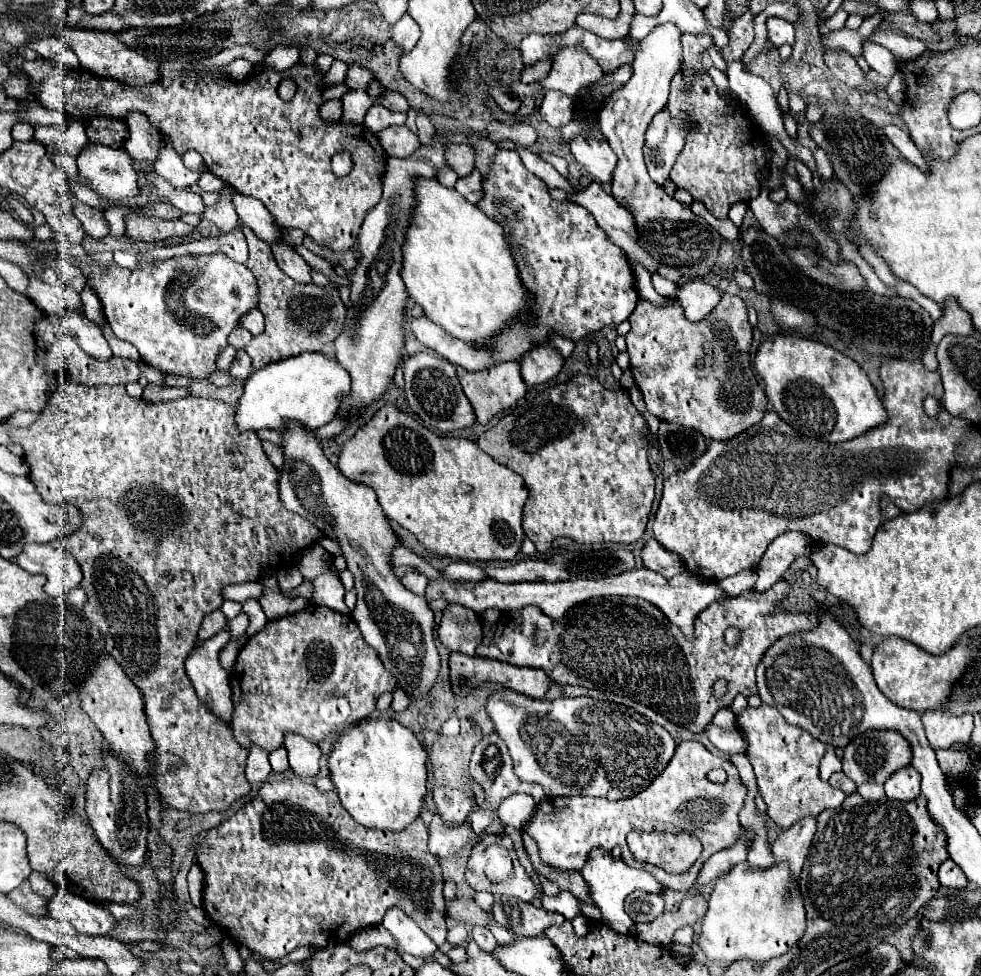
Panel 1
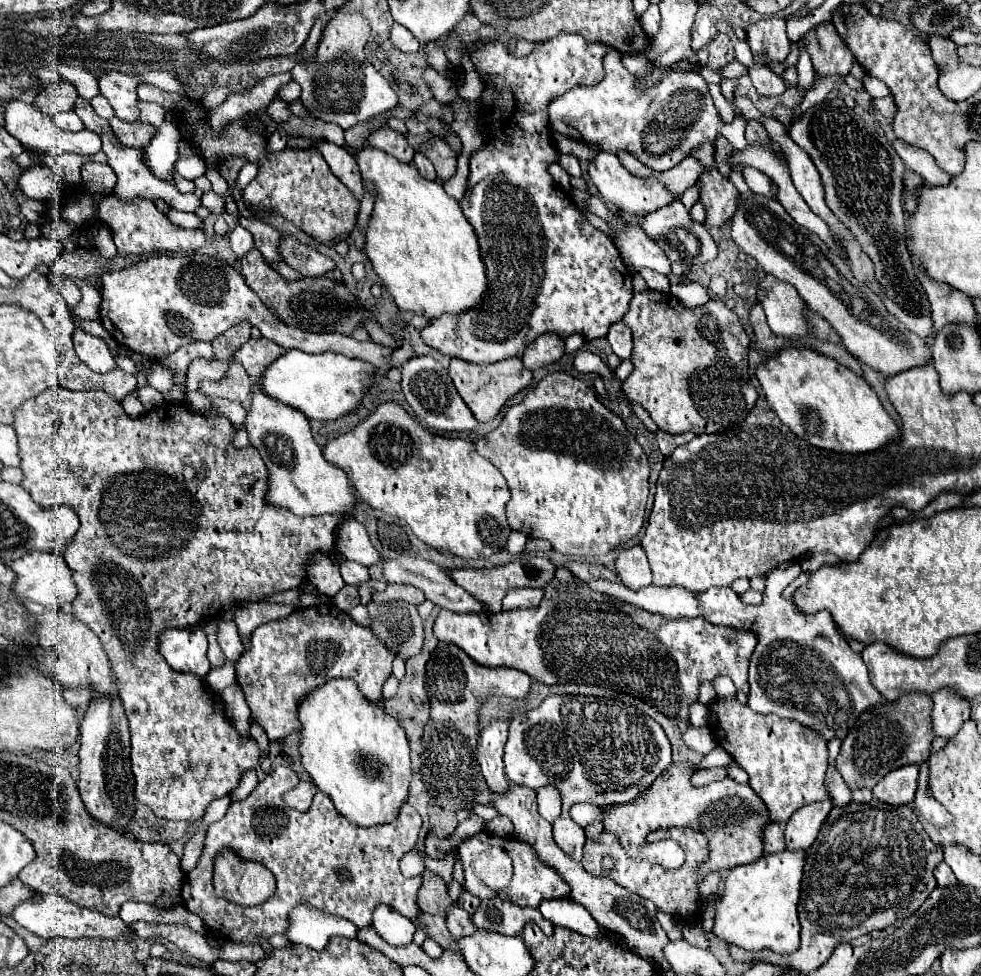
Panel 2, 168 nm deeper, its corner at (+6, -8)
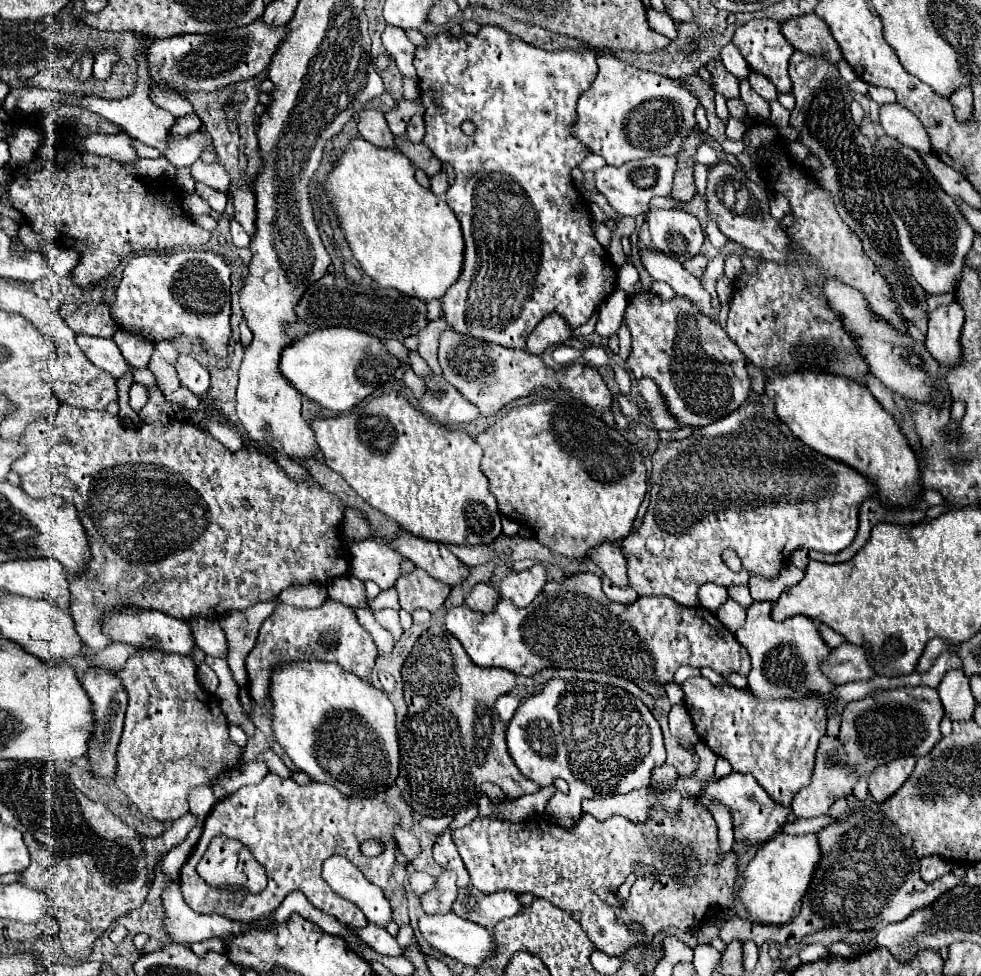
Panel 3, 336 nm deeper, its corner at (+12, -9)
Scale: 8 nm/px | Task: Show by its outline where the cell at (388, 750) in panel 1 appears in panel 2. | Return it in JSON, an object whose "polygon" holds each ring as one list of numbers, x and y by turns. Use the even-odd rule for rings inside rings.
{"polygon":[[330,679,322,687,310,691,298,707,298,719,302,723,302,731,298,733,298,751,302,755,302,767,308,771,314,785,334,801,346,819,358,827,390,823,398,815,400,805,406,801,412,777,410,747,402,725,388,715,380,703,366,701,358,691,358,685,350,679]]}

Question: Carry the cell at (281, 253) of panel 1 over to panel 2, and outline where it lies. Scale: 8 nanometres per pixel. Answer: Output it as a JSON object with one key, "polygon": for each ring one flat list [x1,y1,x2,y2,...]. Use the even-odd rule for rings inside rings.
{"polygon":[[244,215,240,217,240,225,254,235,254,245,264,255,266,261,280,261,278,259,280,233,272,225,264,223,256,217,244,217]]}

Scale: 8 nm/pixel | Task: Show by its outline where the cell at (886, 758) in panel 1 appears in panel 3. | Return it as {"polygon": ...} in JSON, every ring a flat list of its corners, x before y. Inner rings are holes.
{"polygon":[[908,686,896,690,874,690,866,698,850,702,842,712,838,740,844,746,846,764,854,766,858,778,864,778,878,766,888,764,896,758,926,756,942,738,938,728,942,718,944,710,934,688]]}

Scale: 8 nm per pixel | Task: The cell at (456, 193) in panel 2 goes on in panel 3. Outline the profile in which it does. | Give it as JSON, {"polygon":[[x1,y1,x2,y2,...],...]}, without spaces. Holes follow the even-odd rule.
{"polygon":[[440,172,440,174,432,176,432,186,430,186,430,188,432,188,432,192,434,192,434,194,438,194,438,196,446,194,446,190,450,188,446,174,444,174,444,172]]}

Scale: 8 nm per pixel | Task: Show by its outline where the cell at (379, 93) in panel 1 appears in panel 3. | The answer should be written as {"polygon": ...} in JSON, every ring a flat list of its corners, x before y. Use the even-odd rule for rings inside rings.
{"polygon":[[414,116,408,124,408,140,412,142,422,142,424,140,424,134,426,134,426,126,424,126,424,118,422,116]]}

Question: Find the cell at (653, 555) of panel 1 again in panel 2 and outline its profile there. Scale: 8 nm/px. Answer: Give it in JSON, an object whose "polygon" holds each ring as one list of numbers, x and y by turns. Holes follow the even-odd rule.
{"polygon":[[640,545,624,549,618,555,618,559,616,559,616,573,618,573,620,581,624,585,632,587,634,591,638,591,638,587,650,585,650,581,652,581,648,557,646,557,646,553,642,551]]}

